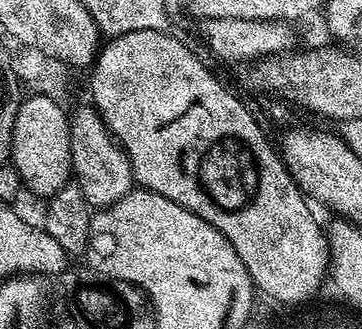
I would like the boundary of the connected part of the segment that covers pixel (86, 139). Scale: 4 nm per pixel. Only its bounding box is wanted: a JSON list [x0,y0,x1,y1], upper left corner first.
[69,106,134,209]

